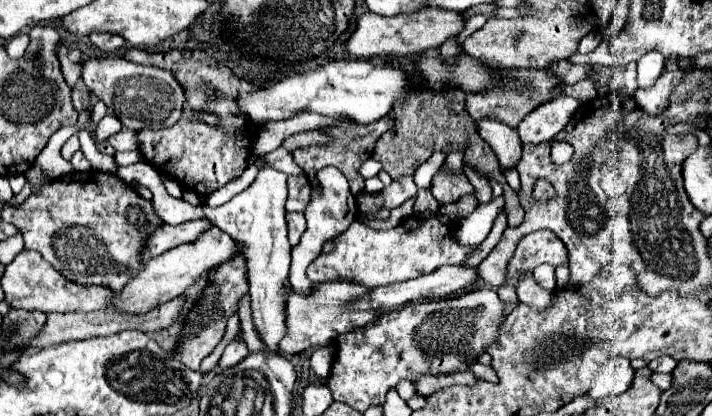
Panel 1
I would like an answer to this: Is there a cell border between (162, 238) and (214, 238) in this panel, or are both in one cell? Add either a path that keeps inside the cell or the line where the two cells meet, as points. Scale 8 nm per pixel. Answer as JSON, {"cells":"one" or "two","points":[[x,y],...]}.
{"cells":"two","points":[[145,263],[172,248],[176,248],[176,246],[189,244],[197,240],[201,233],[212,228],[213,225]]}

